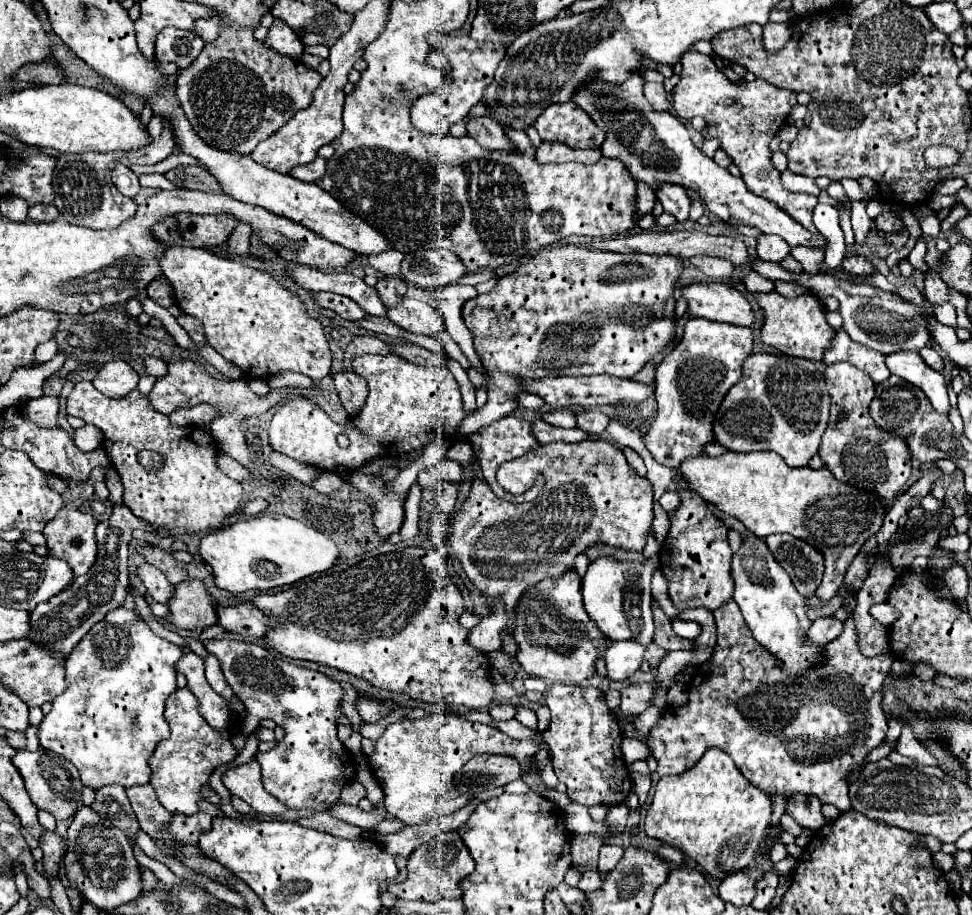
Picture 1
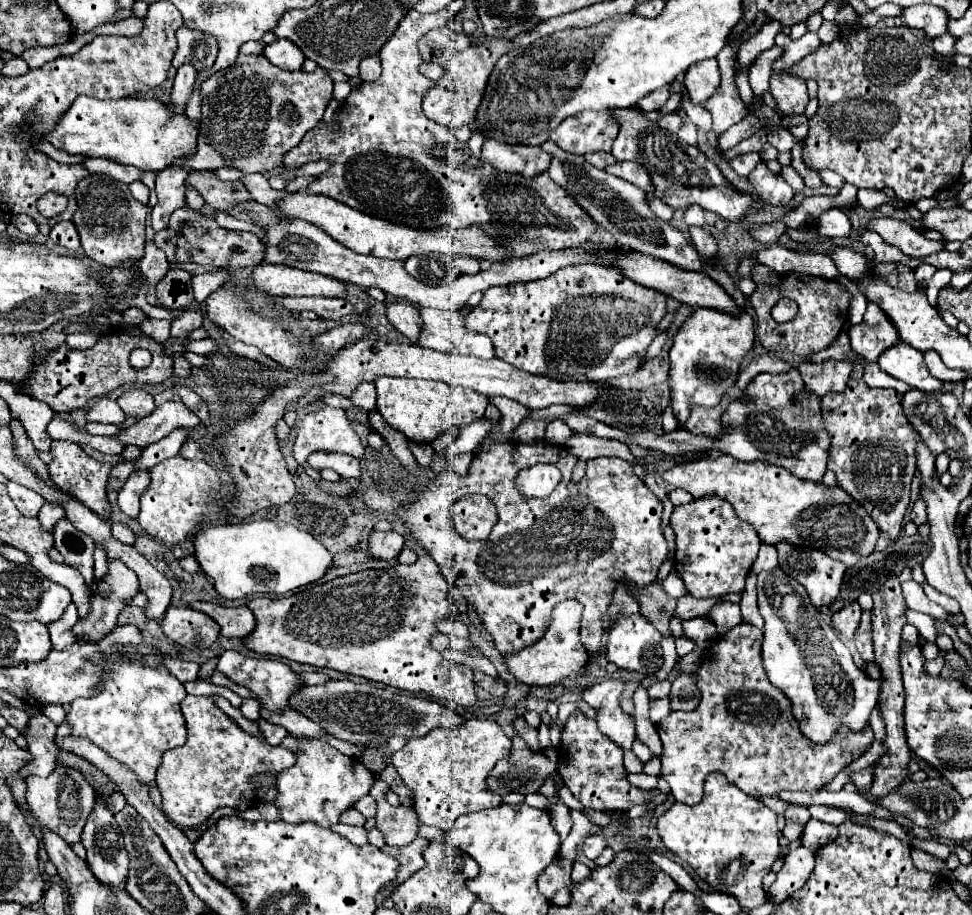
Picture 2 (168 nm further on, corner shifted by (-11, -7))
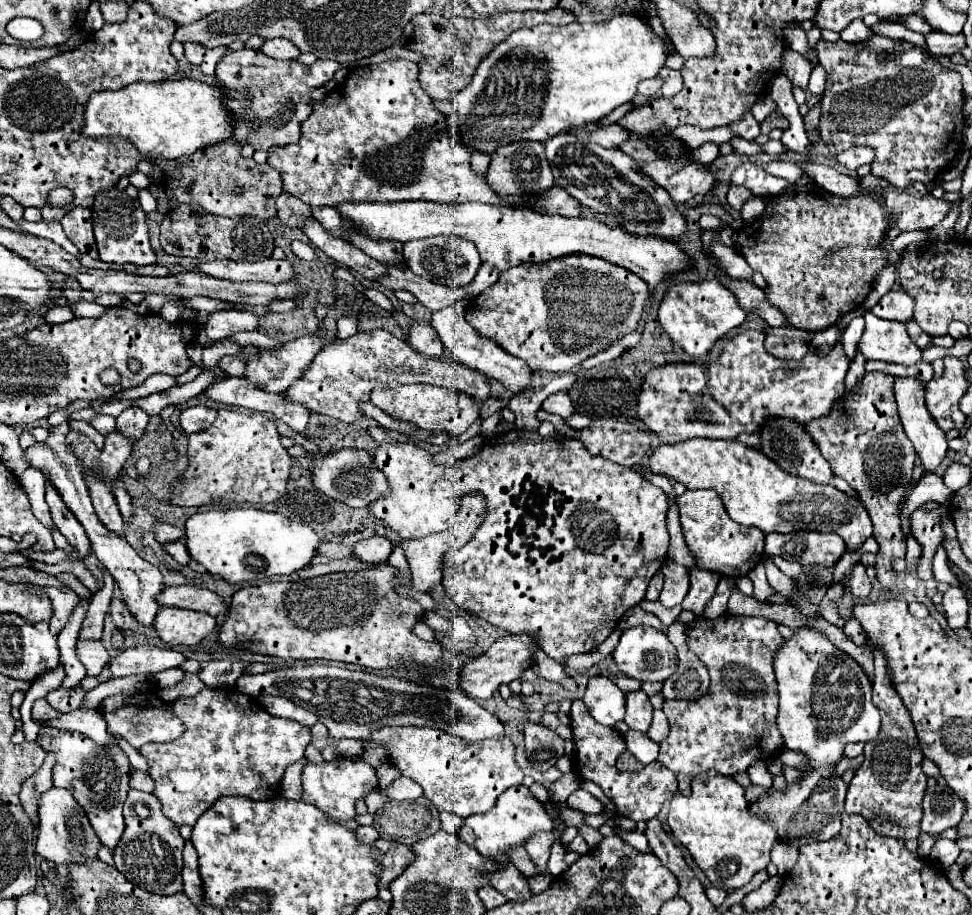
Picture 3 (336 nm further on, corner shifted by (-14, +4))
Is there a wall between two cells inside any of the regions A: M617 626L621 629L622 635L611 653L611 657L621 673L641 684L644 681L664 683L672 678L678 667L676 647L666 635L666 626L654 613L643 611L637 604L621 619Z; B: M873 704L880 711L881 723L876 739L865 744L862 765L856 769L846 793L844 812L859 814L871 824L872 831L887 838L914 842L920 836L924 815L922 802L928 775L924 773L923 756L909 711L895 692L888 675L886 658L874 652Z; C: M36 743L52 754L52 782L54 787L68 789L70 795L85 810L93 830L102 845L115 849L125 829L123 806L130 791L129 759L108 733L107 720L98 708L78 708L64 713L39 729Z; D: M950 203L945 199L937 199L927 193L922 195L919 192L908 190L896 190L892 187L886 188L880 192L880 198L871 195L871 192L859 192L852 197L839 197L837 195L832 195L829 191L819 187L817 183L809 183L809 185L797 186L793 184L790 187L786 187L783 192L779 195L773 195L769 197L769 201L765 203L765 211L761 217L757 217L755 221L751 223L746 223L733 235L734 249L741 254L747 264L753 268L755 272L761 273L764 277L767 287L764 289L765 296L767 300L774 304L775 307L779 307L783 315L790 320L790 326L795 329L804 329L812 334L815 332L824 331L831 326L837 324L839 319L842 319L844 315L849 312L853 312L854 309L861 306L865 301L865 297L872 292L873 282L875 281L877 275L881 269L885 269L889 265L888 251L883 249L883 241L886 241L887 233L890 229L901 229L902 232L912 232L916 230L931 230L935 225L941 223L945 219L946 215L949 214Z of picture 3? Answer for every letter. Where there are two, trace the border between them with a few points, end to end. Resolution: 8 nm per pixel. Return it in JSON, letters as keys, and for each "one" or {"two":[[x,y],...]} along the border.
{"A":{"two":[[664,630],[659,630],[651,625],[639,624],[631,628],[629,627],[622,632]]},"B":"one","C":{"two":[[43,725],[63,730],[78,731],[102,745],[116,744]]},"D":"one"}

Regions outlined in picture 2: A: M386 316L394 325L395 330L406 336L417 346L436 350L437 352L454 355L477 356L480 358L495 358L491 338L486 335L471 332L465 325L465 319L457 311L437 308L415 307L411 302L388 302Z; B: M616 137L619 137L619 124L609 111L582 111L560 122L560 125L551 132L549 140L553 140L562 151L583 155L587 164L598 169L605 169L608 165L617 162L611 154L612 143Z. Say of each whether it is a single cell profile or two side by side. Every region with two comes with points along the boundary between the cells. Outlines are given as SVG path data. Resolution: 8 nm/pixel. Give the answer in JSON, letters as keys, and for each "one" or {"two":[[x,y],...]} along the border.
{"A":{"two":[[419,309],[421,324],[415,342]]},"B":{"two":[[610,153],[595,150],[588,151],[583,155]]}}

